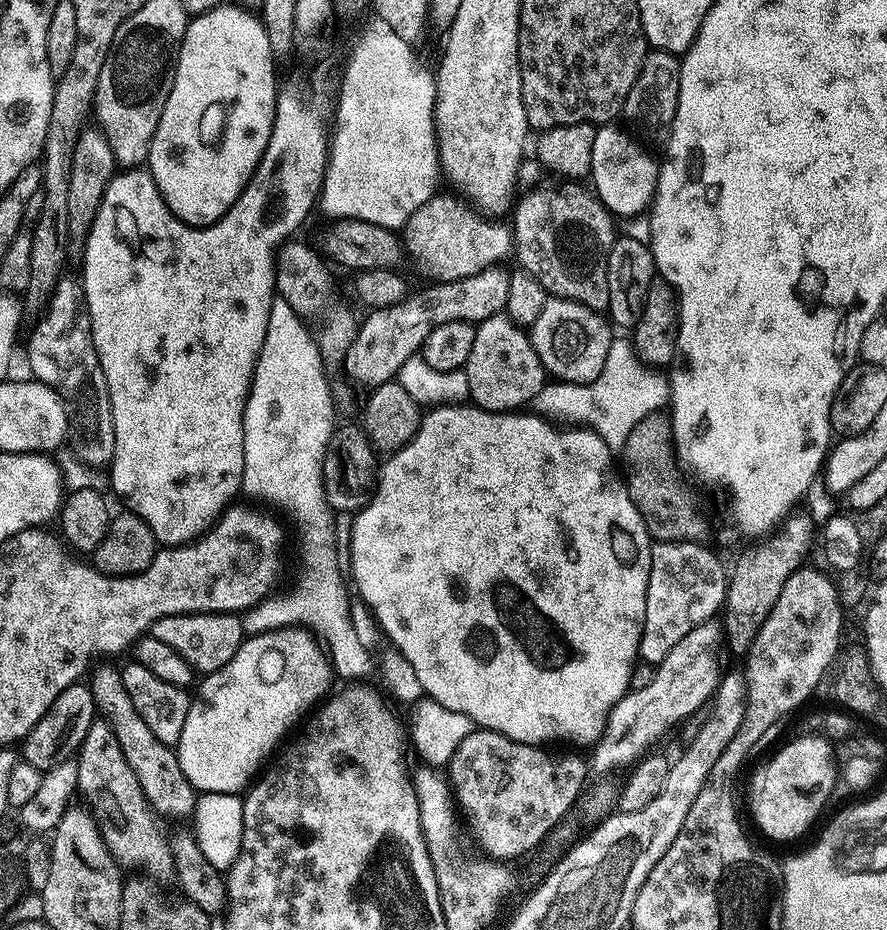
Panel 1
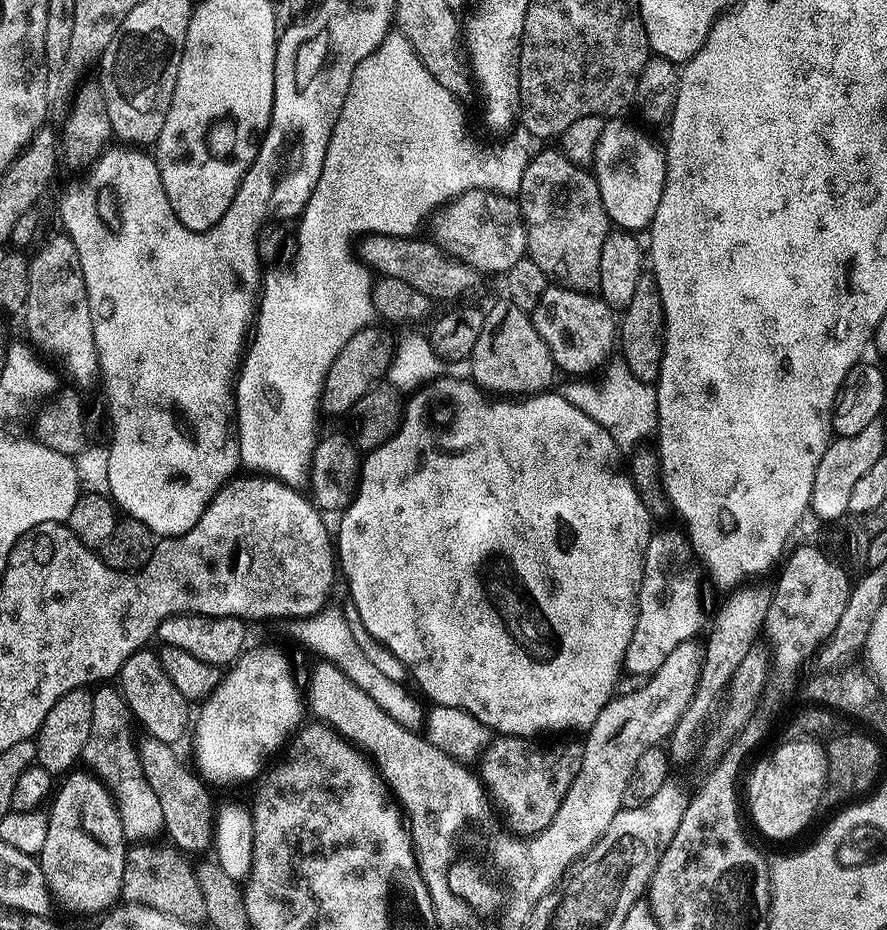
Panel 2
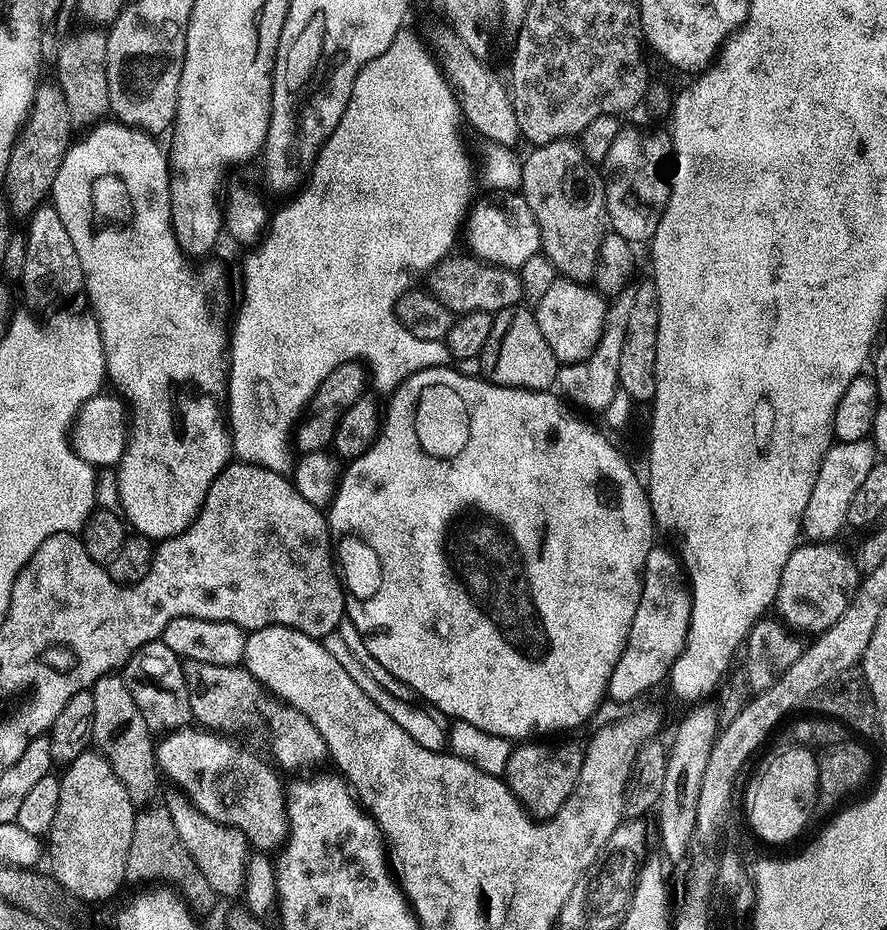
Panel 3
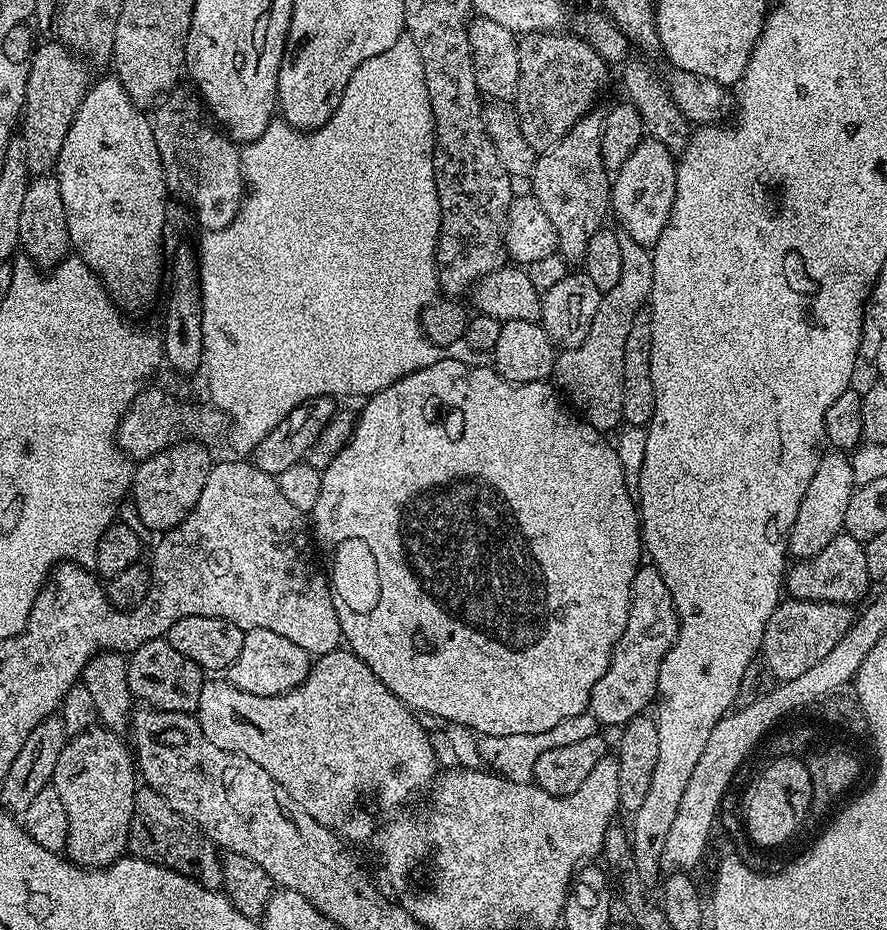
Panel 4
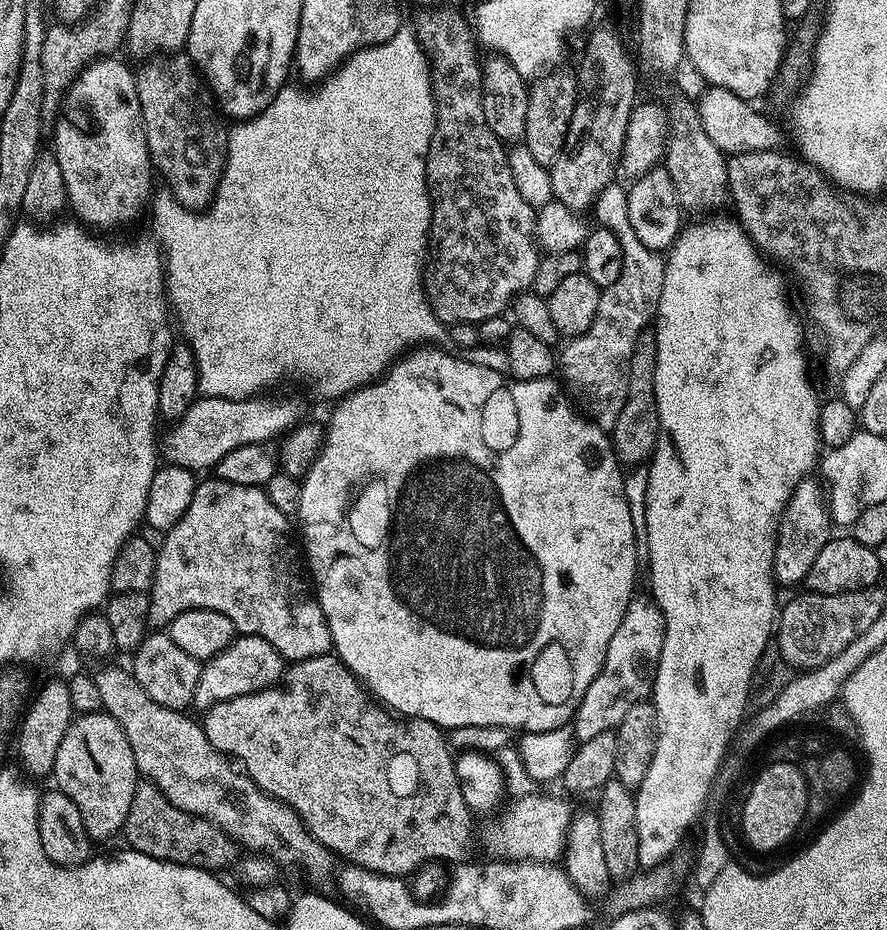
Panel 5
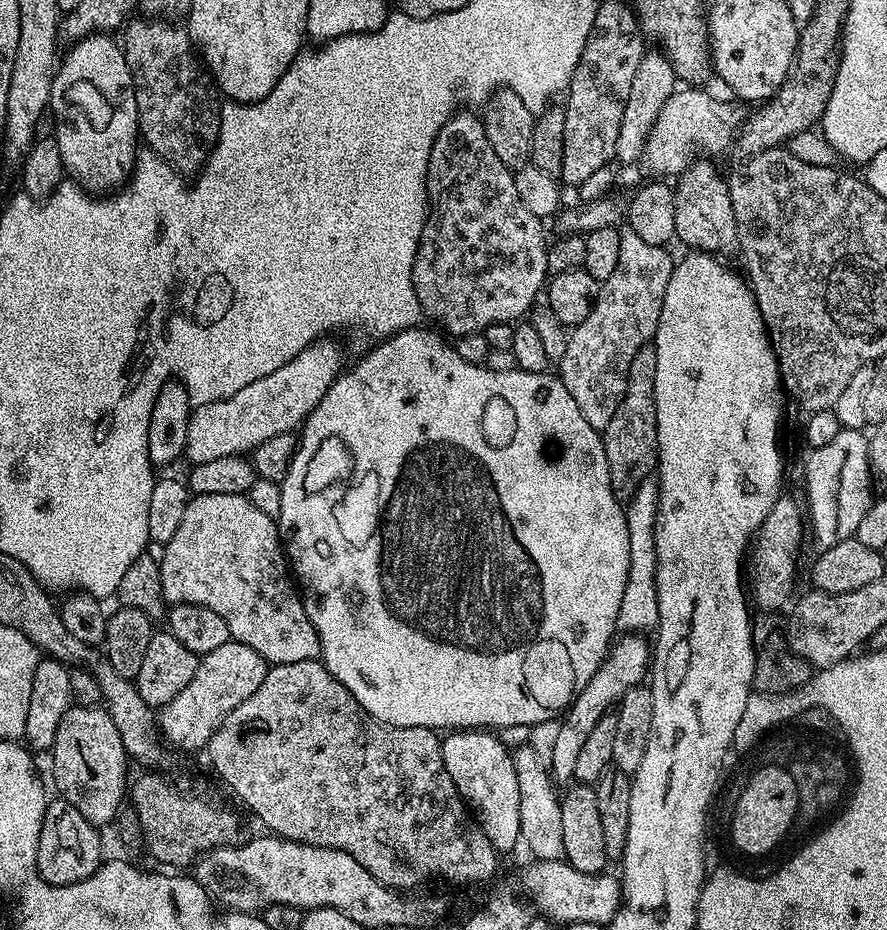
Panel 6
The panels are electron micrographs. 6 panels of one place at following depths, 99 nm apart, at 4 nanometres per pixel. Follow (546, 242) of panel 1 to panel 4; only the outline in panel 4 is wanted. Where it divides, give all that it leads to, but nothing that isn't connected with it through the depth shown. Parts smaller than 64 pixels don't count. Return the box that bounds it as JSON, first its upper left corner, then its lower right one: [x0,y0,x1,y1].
[530,112,610,262]

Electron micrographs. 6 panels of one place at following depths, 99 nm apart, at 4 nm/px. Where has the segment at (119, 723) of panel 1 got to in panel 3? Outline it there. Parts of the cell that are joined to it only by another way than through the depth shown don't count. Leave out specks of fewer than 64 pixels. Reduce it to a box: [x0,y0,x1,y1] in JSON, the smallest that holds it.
[166,793,250,897]

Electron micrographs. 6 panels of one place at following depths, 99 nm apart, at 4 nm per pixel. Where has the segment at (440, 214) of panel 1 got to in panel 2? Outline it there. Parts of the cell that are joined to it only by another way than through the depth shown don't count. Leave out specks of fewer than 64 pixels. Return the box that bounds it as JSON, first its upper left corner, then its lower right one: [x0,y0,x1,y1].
[440,188,528,274]

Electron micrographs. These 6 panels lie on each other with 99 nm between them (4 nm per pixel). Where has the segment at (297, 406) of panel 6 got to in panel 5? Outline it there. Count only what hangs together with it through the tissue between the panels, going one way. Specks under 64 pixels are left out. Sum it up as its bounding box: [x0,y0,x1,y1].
[162,395,297,469]

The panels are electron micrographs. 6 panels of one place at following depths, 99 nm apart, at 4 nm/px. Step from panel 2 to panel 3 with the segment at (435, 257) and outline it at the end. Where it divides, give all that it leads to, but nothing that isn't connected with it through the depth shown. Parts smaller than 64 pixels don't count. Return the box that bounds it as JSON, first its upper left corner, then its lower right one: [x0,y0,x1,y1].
[431,256,524,315]

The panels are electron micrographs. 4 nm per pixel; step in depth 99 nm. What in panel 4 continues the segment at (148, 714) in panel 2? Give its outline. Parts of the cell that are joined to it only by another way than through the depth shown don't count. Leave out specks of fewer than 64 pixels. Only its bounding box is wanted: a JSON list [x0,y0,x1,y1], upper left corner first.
[127,638,206,713]

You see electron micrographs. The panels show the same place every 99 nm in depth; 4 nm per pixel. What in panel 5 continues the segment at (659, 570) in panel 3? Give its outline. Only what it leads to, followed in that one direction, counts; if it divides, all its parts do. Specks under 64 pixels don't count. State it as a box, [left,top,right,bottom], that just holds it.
[571,595,666,741]

